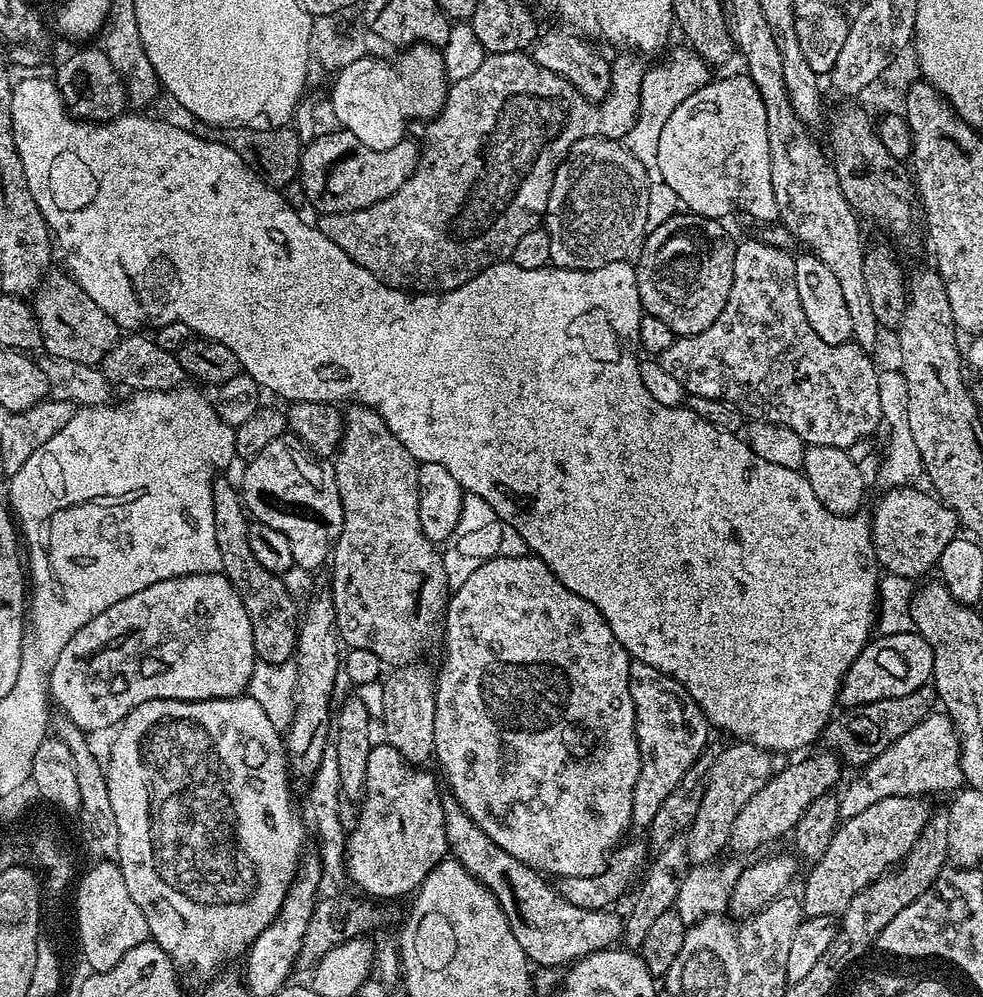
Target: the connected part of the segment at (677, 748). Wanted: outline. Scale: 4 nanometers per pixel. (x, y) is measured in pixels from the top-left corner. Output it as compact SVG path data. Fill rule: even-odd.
M632 660L630 666L630 698L634 698L636 737L640 751L640 773L634 786L632 828L646 830L658 814L658 806L669 796L670 790L682 782L682 774L694 766L694 762L709 747L710 725L704 712L690 698L686 686L682 686L670 674L646 666L646 662Z

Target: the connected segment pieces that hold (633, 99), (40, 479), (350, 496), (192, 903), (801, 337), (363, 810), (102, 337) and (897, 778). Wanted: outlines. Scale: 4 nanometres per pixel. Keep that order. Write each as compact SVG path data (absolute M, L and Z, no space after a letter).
M493 52L485 55L482 66L474 70L474 74L469 74L467 78L455 81L448 89L448 96L436 116L427 121L428 129L424 132L422 147L420 150L420 161L414 170L414 174L390 198L378 202L374 206L365 209L354 210L352 213L330 213L321 215L320 232L329 240L329 245L338 250L346 250L350 258L362 270L370 270L374 278L378 278L386 286L400 288L404 292L419 294L422 292L449 292L474 278L482 270L486 270L491 264L499 264L507 261L511 257L514 246L518 246L518 241L526 235L529 230L541 227L544 212L548 208L548 199L552 189L552 173L554 171L554 159L563 157L569 146L587 136L605 136L607 140L623 141L627 137L630 126L634 126L637 114L640 113L640 91L642 90L642 78L644 77L645 65L640 65L641 57L636 54L624 54L617 60L611 61L612 85L606 94L606 98L595 104L585 96L581 96L572 83L550 70L546 66L538 66L538 62L532 60L531 55L524 52L511 52L510 54L498 54Z
M188 387L179 389L180 408L172 404L77 407L70 422L46 446L34 450L22 462L22 470L11 473L6 500L26 545L30 573L30 619L21 662L15 669L17 682L26 684L22 678L48 680L66 642L114 602L154 582L166 582L166 578L220 572L222 554L218 554L214 534L212 484L228 459L236 456L236 429L218 418L209 397Z
M352 404L349 409L344 412L344 433L340 439L340 447L337 448L334 457L336 485L338 486L338 494L342 498L342 514L344 515L342 534L336 540L336 546L332 549L330 557L330 568L332 564L330 587L332 601L334 602L334 614L336 615L336 630L341 641L348 648L370 650L374 654L378 654L378 658L385 665L403 666L419 661L420 655L435 640L437 643L441 639L444 613L450 595L446 570L444 569L444 557L441 549L432 544L430 538L426 538L426 534L422 534L422 522L418 522L418 470L420 464L410 454L410 450L406 450L406 446L402 446L402 442L398 442L398 438L394 438L394 434L390 434L390 426L386 426L386 422L382 422L382 418L376 413L376 409L366 408L362 404Z
M240 695L225 700L151 700L142 702L127 718L121 720L115 729L112 740L112 753L106 756L106 775L110 790L110 806L114 806L114 818L118 818L116 851L126 886L134 902L146 914L149 937L170 954L177 969L196 976L211 978L225 967L227 960L236 955L247 953L252 943L262 934L280 913L284 895L300 869L305 855L304 839L310 836L306 820L296 813L292 801L293 781L288 770L288 753L284 750L281 729L270 723L266 716L240 716Z
M763 238L739 241L734 254L734 282L730 286L730 298L726 298L726 306L722 306L722 314L718 314L718 318L714 318L714 326L706 326L706 330L702 330L702 334L679 337L670 346L670 350L666 350L658 357L658 361L663 370L666 370L675 381L681 383L688 396L700 395L702 398L724 400L726 403L736 405L741 410L749 408L750 411L756 412L752 414L763 413L765 417L775 420L778 424L790 426L790 430L794 430L794 434L798 434L798 438L802 438L805 445L838 446L851 449L852 444L858 443L863 436L870 435L879 424L882 424L882 413L878 402L880 372L878 367L876 368L875 362L871 360L872 356L859 344L855 342L847 344L822 342L822 338L818 338L818 334L814 334L810 322L806 322L806 313L802 310L802 298L798 298L798 282L794 282L796 256L790 253L791 251L785 248L766 243Z
M387 742L373 743L366 765L364 799L358 804L360 813L356 816L356 825L353 828L351 825L348 832L346 853L347 879L358 884L367 897L384 901L392 900L395 896L404 896L407 892L415 893L430 874L430 870L434 870L434 866L449 855L442 788L440 792L435 778L424 771L428 770L402 758L400 751Z
M49 271L40 281L34 300L38 326L42 330L43 351L70 362L99 365L122 339L122 330L114 318L110 318L110 314L106 314L106 310L102 310L102 306L98 306L98 302L94 302L94 298L90 298L90 294L86 294L86 290L82 290L82 286L78 286L78 282L67 271L56 271Z
M940 710L932 711L925 720L918 722L918 726L914 726L914 730L902 734L902 738L898 738L889 748L882 750L878 758L869 760L863 765L864 776L858 777L840 796L841 817L847 818L854 814L862 814L866 806L874 806L874 802L882 802L882 798L891 796L924 798L929 795L927 792L955 793L965 783L963 766L960 764L960 738L961 735L957 732L956 723L951 716Z

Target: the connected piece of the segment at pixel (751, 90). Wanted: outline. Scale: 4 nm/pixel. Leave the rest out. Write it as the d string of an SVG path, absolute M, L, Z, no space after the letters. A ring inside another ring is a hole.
M746 74L709 79L675 108L658 137L658 167L681 205L696 216L720 220L741 208L756 220L779 221L770 182L766 106L762 106L762 94Z

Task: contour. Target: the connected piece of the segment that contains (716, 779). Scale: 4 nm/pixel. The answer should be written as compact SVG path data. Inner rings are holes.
M732 742L723 753L717 755L716 762L708 775L706 794L702 794L702 806L698 806L698 814L692 827L686 834L688 841L688 859L693 865L704 866L719 854L723 848L729 847L732 838L732 827L738 814L754 794L766 786L766 782L774 774L773 757L764 749L751 742Z

